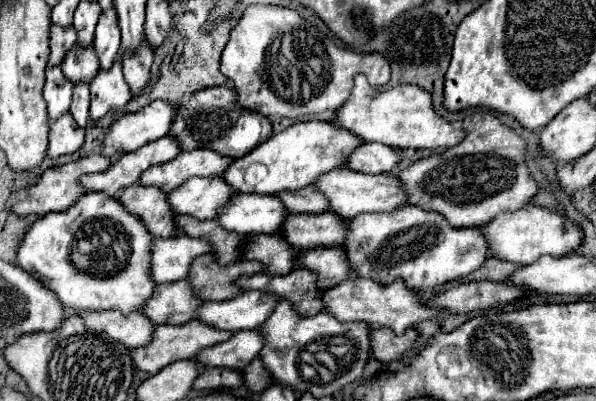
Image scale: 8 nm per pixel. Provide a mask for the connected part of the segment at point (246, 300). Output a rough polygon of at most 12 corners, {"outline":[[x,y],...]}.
{"outline":[[248,290],[202,304],[198,320],[230,332],[258,330],[280,296]]}

